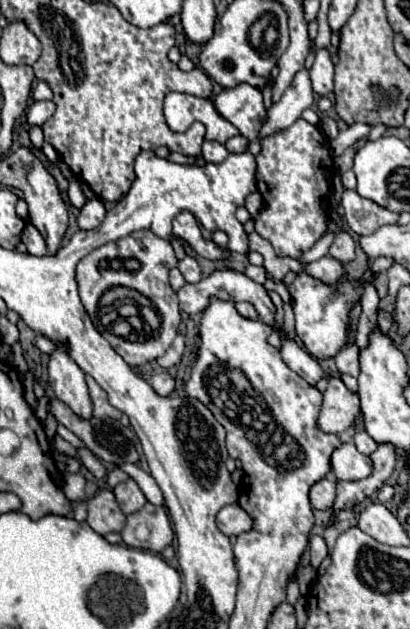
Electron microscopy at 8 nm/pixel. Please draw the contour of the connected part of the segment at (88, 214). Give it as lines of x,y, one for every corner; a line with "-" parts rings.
99,198
87,200
83,210
79,212
79,228
81,230
93,230
97,228
105,218
105,206

